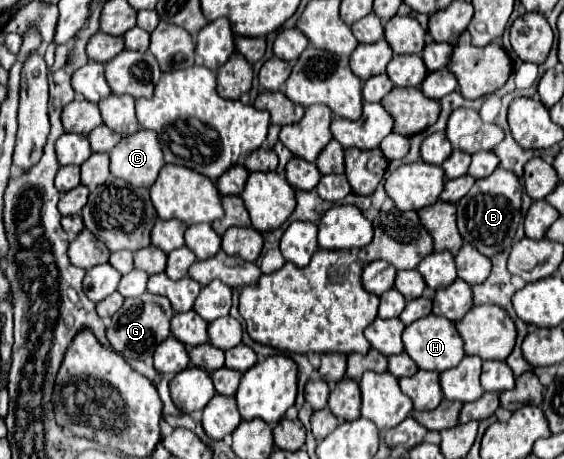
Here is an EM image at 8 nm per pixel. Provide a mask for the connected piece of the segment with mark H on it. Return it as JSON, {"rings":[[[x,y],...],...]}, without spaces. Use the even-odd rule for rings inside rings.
{"rings":[[[430,314],[406,326],[402,340],[404,350],[420,370],[444,372],[466,356],[454,322],[442,316]]]}

